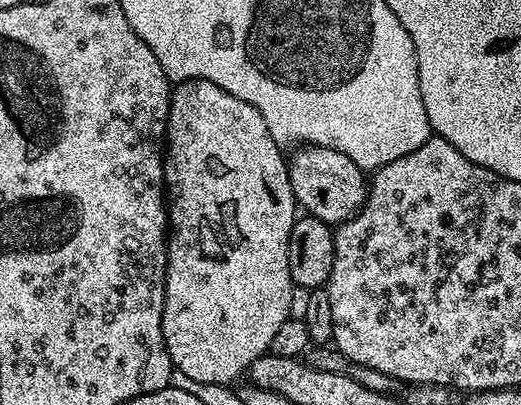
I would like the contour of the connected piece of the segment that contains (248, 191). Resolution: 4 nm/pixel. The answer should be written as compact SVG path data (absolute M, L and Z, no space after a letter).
M182 80L172 89L169 97L169 130L165 150L165 170L167 173L167 215L169 218L169 261L167 262L167 278L165 279L165 301L163 302L163 342L167 346L167 354L171 358L177 372L187 374L187 378L200 384L232 385L248 373L251 362L255 358L266 355L272 349L275 334L279 334L279 326L290 319L289 311L295 285L291 278L291 270L287 266L287 250L293 222L299 215L299 205L291 190L289 181L289 164L284 156L282 145L271 138L271 130L267 130L267 122L263 122L263 114L251 106L251 102L243 102L243 98L235 98L235 94L227 94L223 86L215 86L215 82L206 80Z

